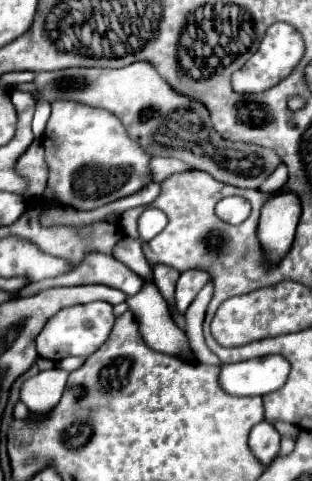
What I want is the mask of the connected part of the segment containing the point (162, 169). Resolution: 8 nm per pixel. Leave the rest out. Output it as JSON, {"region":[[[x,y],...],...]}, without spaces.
{"region":[[[154,157],[150,163],[150,169],[154,173],[154,181],[164,181],[166,177],[174,175],[174,173],[182,173],[182,171],[190,171],[192,167],[180,159],[172,159],[172,157]]]}

